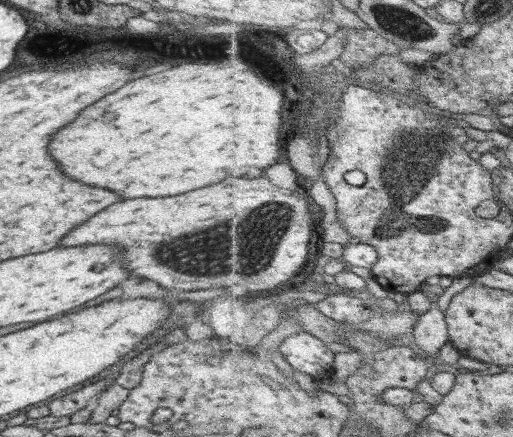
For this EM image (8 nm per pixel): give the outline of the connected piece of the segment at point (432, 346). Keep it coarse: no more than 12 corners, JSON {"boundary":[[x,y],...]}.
{"boundary":[[432,305],[413,328],[422,352],[439,357],[450,342],[446,311]]}

